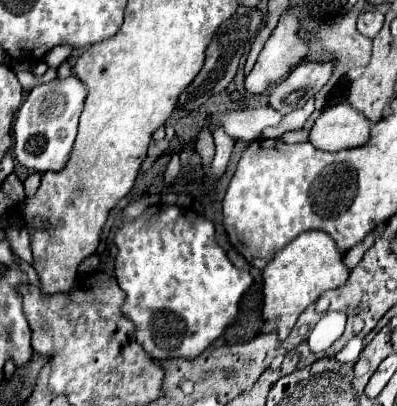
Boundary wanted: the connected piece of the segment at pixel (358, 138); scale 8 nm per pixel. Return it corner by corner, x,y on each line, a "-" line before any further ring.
349,104
325,108
309,132
309,142
319,150
359,148
369,142
371,122

